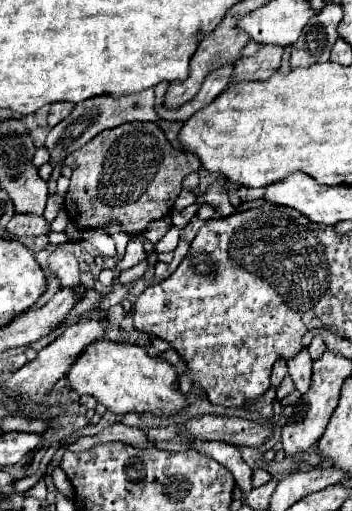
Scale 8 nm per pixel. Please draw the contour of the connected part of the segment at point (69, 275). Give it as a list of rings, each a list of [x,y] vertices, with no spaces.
[[[57,248],[55,252],[51,252],[49,256],[49,268],[59,276],[63,286],[75,286],[81,284],[79,282],[79,268],[77,268],[77,258],[73,256],[73,252],[67,252],[63,248]]]

